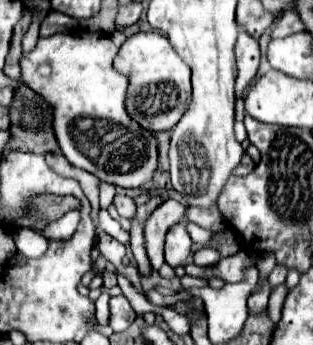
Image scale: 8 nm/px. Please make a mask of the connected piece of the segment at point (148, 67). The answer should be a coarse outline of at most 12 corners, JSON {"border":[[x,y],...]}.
{"border":[[129,36],[113,68],[127,114],[165,132],[185,114],[191,72],[165,36]]}

